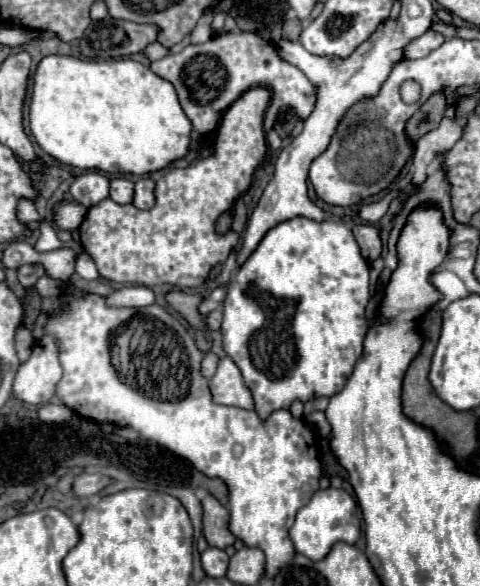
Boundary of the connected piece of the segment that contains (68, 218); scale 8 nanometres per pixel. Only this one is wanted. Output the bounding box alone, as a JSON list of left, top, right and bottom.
[56,202,86,230]

